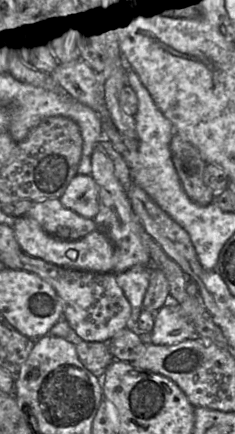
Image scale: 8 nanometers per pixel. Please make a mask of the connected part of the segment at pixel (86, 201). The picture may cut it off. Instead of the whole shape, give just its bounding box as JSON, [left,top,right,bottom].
[59,174,99,219]

